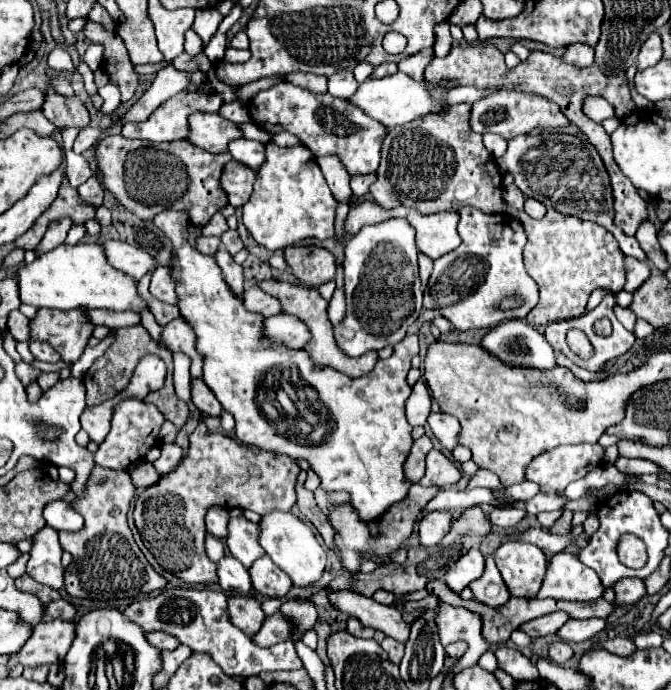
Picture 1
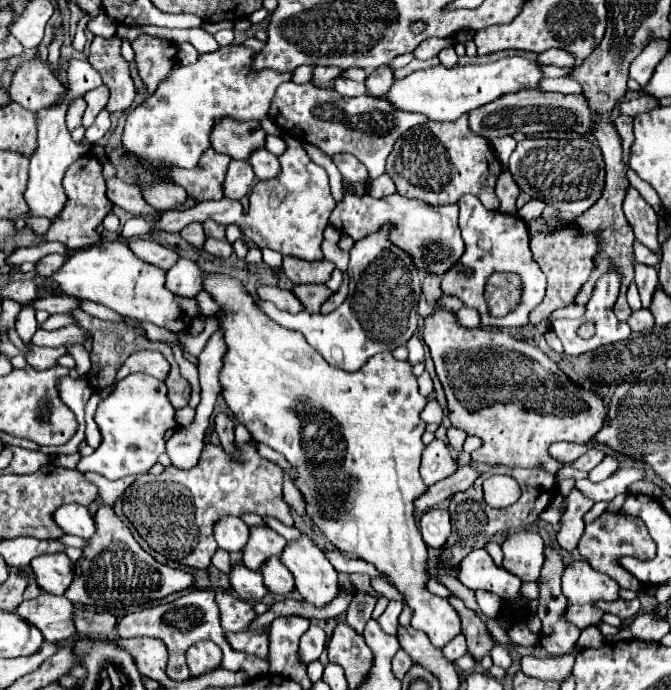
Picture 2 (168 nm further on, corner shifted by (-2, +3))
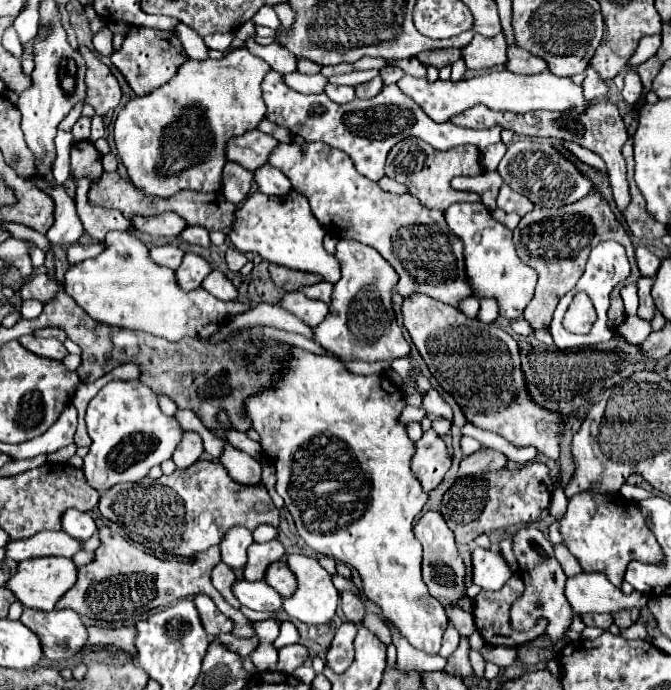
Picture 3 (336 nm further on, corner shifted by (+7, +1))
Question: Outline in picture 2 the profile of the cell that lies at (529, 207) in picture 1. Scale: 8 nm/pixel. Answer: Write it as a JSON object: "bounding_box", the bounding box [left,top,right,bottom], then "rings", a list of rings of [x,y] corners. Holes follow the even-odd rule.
{"bounding_box":[517,199,545,221],"rings":[[[533,199],[533,201],[525,203],[525,205],[523,205],[523,207],[517,211],[517,217],[521,217],[523,221],[531,221],[531,219],[539,217],[539,215],[543,213],[543,209],[545,209],[545,203],[543,203],[543,201]]]}

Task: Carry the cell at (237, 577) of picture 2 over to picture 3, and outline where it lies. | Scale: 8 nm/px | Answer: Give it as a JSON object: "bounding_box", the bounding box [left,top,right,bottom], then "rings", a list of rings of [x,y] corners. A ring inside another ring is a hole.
{"bounding_box":[232,579,282,611],"rings":[[[238,579],[234,581],[232,591],[244,607],[250,607],[254,611],[276,611],[282,607],[280,595],[266,581],[250,583],[246,579]]]}

